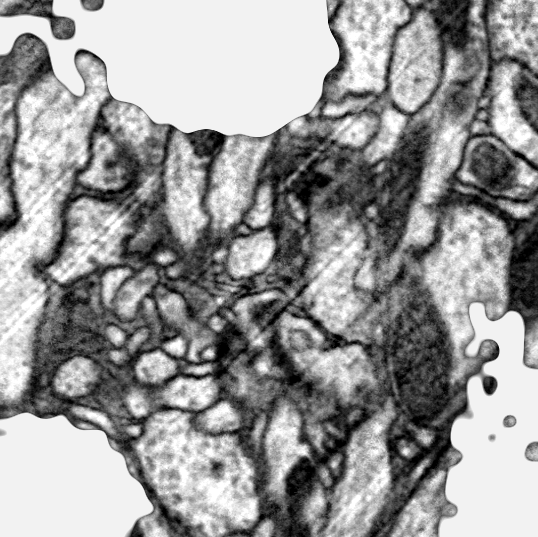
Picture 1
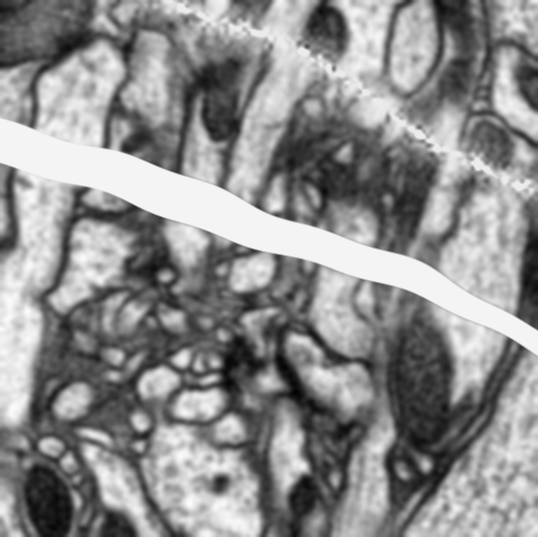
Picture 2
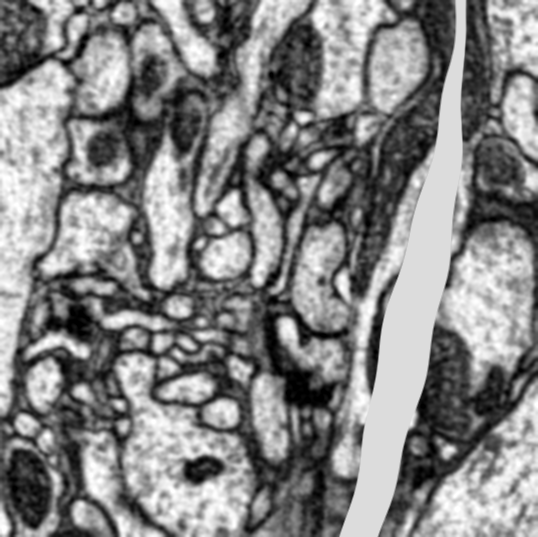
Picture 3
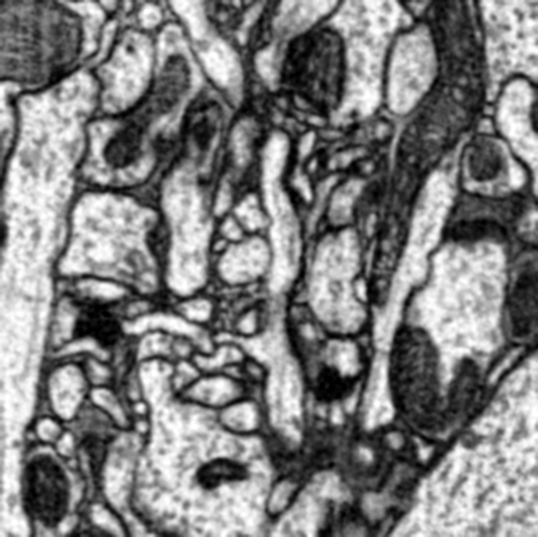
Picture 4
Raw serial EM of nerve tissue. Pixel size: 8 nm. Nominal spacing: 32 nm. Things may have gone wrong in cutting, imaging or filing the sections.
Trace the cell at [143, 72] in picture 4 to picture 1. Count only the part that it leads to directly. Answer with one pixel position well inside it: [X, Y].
[139, 117]

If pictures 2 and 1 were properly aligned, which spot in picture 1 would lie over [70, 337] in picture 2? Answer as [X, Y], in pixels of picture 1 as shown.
[72, 309]

